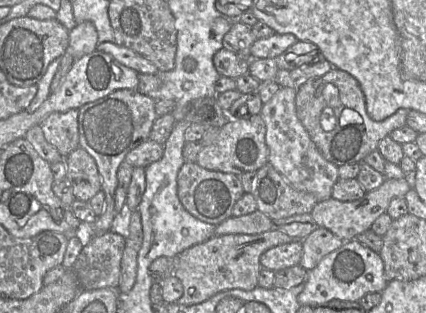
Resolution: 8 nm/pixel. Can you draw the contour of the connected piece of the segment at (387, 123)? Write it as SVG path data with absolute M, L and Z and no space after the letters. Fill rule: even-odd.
M332 68L321 77L313 78L302 84L295 96L296 114L309 137L322 154L322 156L337 167L354 163L362 163L371 152L378 150L380 141L389 134L406 124L410 110L400 108L382 121L372 120L366 111L365 96L358 81L346 71Z

